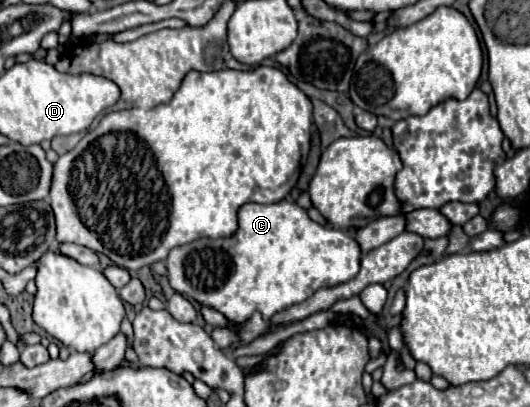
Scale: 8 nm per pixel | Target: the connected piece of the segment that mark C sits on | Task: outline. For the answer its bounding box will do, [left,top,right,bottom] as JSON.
[166,201,360,321]

